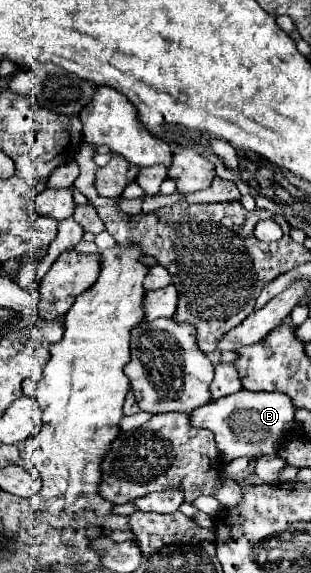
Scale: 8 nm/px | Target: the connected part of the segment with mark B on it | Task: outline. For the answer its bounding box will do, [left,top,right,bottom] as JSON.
[191,390,295,462]

